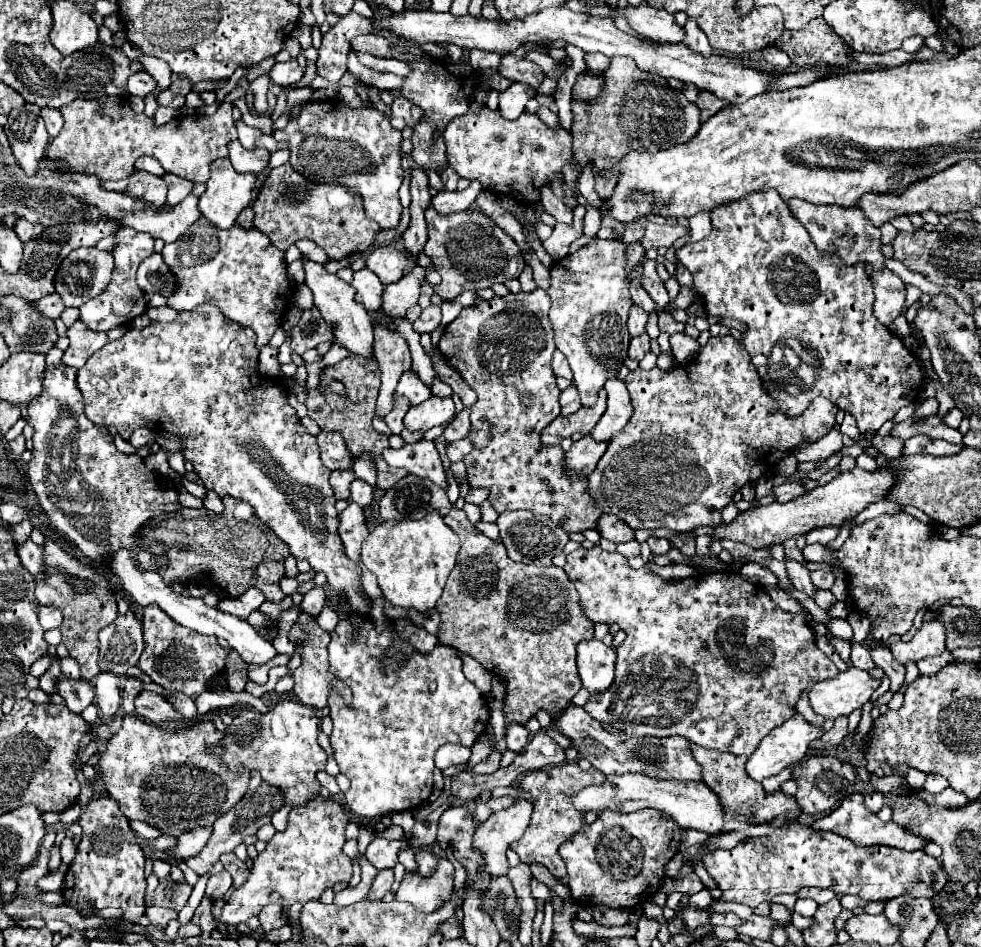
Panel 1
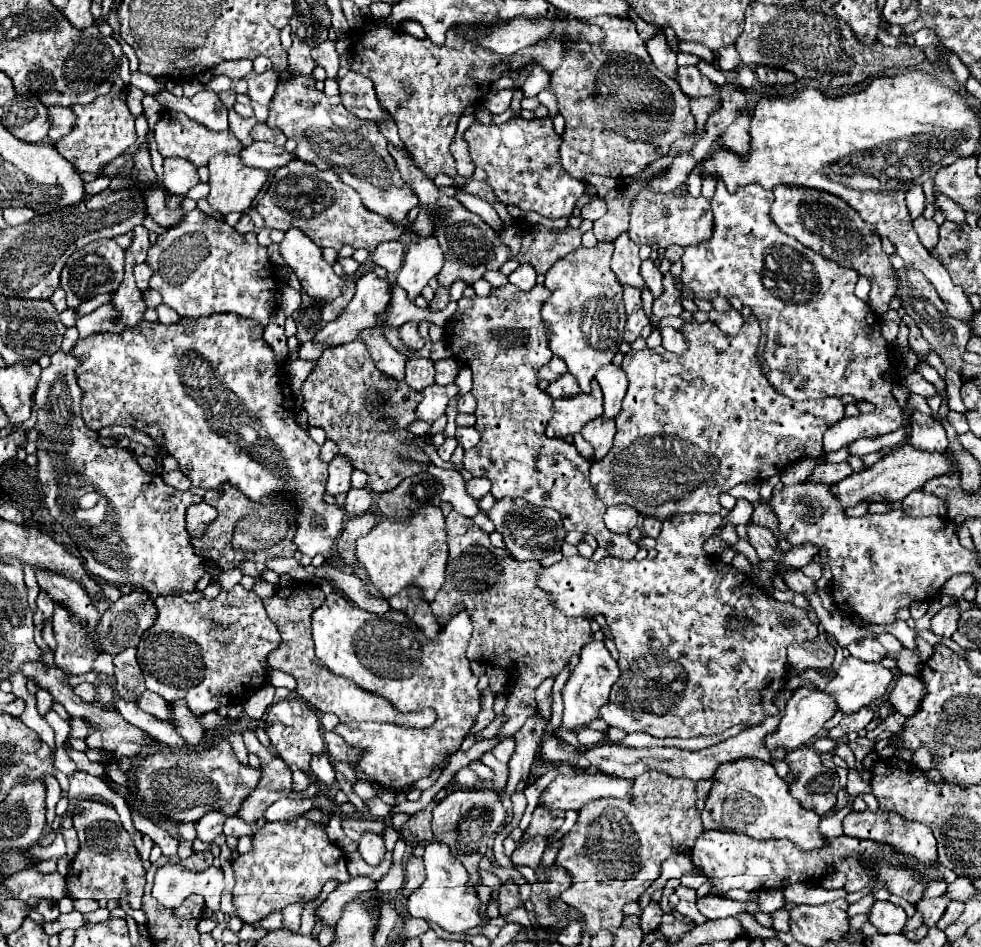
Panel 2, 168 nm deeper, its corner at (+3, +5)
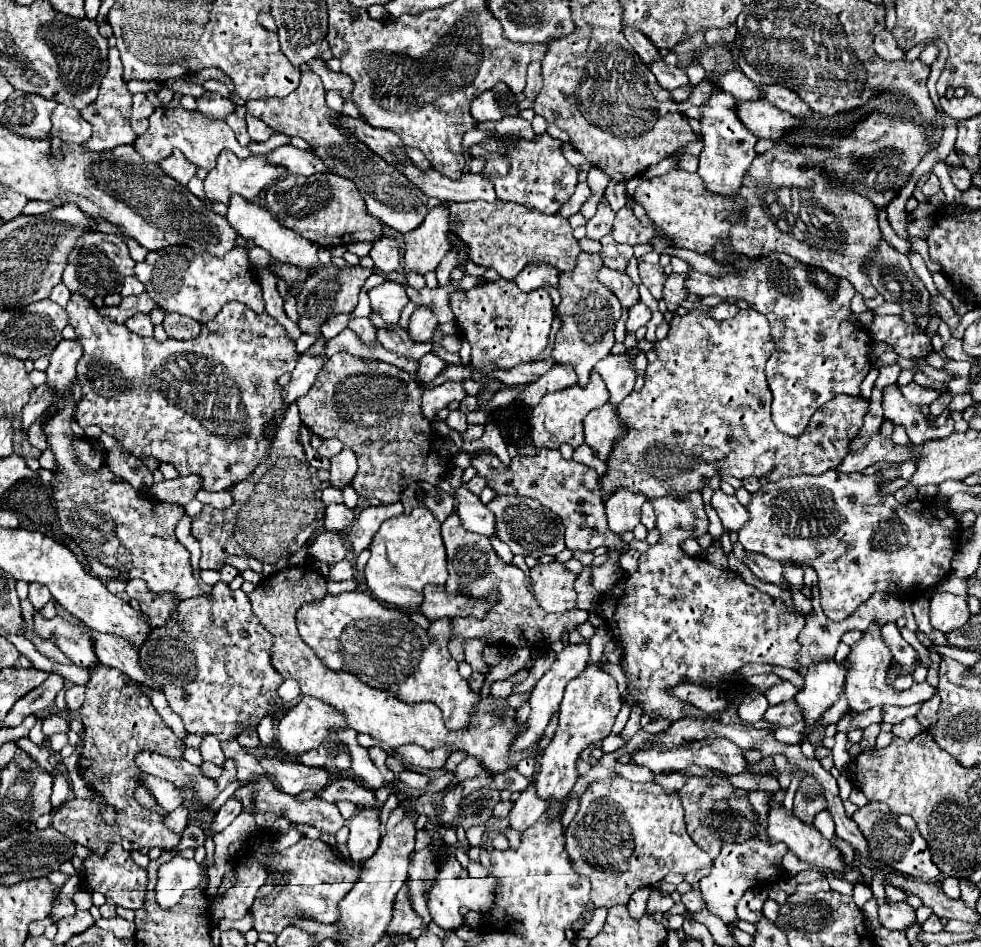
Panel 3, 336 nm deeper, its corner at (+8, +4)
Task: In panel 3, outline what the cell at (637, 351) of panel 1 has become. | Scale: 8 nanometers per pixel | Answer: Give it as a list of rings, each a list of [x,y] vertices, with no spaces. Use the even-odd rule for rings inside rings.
[[[637,302],[637,304],[629,310],[629,318],[627,318],[627,322],[625,322],[625,328],[627,328],[627,332],[635,332],[637,328],[645,326],[649,320],[651,320],[651,310],[649,310],[643,302]]]

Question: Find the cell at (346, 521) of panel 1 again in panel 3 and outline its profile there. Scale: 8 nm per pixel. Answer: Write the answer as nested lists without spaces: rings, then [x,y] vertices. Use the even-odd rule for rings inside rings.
[[[399,502],[387,504],[387,506],[381,504],[381,506],[363,508],[347,532],[347,542],[351,546],[353,556],[359,556],[371,544],[371,538],[375,536],[375,532],[385,520],[389,520],[391,516],[399,516],[399,514],[403,514],[403,504]]]

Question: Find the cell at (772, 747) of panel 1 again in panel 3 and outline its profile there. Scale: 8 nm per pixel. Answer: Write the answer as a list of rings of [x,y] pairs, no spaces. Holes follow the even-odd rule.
[[[833,660],[833,662],[819,662],[819,664],[807,668],[803,688],[799,688],[799,692],[795,694],[795,704],[801,708],[803,722],[805,722],[805,730],[801,734],[807,734],[807,730],[821,720],[825,710],[829,710],[839,700],[841,692],[843,692],[843,668],[841,668],[841,664],[837,664]]]

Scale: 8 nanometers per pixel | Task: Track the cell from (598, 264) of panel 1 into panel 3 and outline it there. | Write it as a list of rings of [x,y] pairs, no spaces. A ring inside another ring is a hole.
[[[581,252],[577,256],[577,264],[573,270],[559,272],[561,328],[555,336],[551,358],[559,364],[571,364],[575,368],[579,386],[587,386],[587,380],[589,380],[593,366],[601,358],[609,356],[609,352],[615,344],[613,328],[615,328],[617,320],[621,318],[619,298],[597,280],[597,274],[601,268],[603,268],[603,260],[599,254]]]

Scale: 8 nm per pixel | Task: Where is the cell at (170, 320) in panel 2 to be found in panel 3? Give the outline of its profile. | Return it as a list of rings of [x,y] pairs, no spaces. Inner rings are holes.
[[[175,312],[165,314],[163,328],[165,328],[167,336],[175,338],[175,340],[187,340],[187,338],[193,338],[195,334],[199,334],[199,324],[193,318],[175,314]]]

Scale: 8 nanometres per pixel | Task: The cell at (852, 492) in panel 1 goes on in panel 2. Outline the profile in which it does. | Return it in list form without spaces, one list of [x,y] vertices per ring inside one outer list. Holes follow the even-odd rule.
[[[906,445],[880,459],[876,465],[868,467],[868,471],[852,473],[844,481],[832,485],[832,493],[840,499],[842,507],[852,507],[858,505],[860,501],[882,501],[882,499],[900,501],[908,493],[922,489],[926,481],[948,475],[954,469],[956,469],[954,461],[946,453],[924,453],[920,449],[912,449],[912,445]]]

